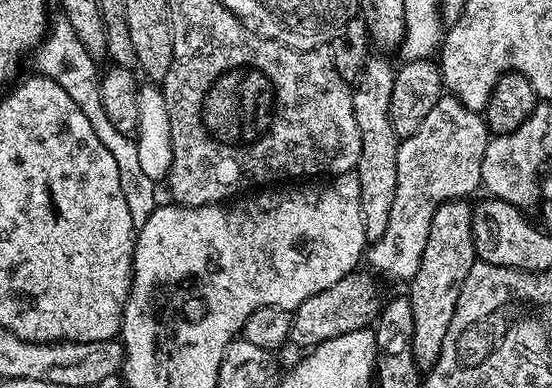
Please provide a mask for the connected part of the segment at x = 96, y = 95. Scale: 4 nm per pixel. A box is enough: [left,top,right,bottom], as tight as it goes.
[34,19,158,227]

